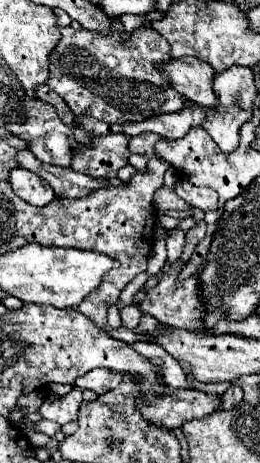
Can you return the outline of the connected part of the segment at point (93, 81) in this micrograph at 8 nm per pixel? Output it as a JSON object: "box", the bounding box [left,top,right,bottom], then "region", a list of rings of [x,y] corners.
{"box":[47,22,185,124],"region":[[[119,22],[109,36],[65,26],[61,28],[59,44],[51,52],[47,86],[67,102],[73,114],[93,116],[109,124],[117,124],[121,118],[123,122],[141,122],[185,108],[185,98],[155,68],[157,62],[167,60],[171,60],[169,44],[153,28],[137,28],[127,42],[121,42]]]}

